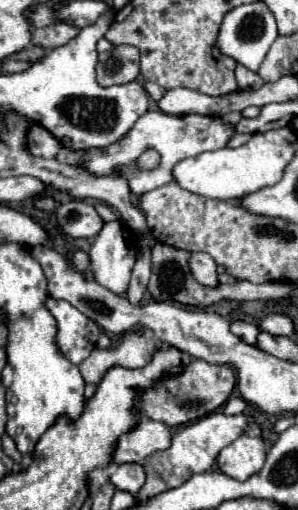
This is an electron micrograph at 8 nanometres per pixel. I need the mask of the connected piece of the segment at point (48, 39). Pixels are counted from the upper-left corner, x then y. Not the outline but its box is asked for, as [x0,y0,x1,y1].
[33,24,79,50]

